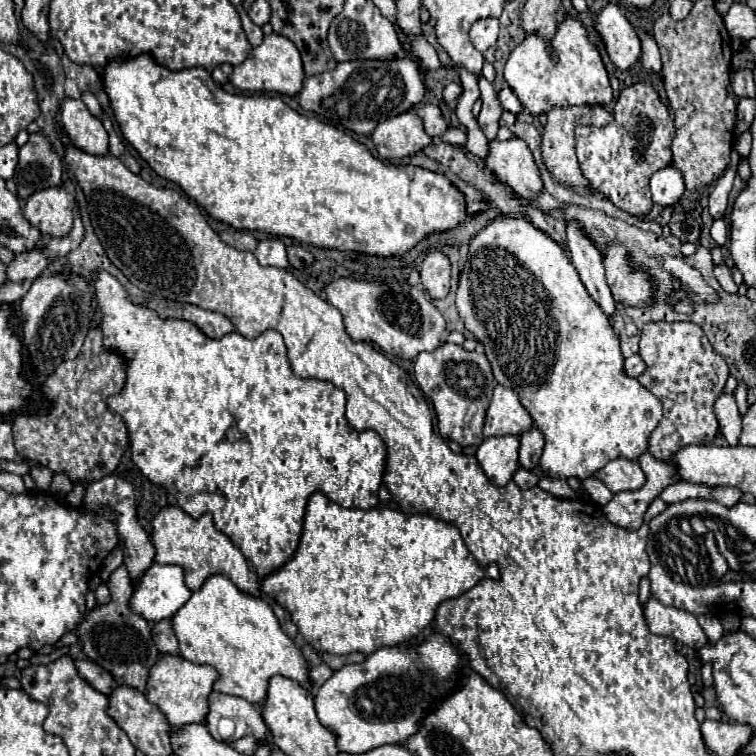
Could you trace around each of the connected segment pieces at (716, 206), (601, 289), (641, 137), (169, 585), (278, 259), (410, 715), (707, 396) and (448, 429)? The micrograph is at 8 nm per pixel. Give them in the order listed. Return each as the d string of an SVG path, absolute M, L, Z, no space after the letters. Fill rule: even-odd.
M732 146L732 153L730 155L731 163L726 169L726 173L718 179L718 185L714 187L714 191L710 193L710 215L714 219L722 217L726 207L728 207L728 193L732 189L732 183L734 183L734 177L737 174L737 167L739 163L740 155Z
M568 225L566 227L566 239L570 247L570 257L572 263L588 289L590 297L602 307L602 311L610 317L614 313L614 297L610 293L610 287L604 277L604 265L602 265L602 255L586 237L582 237L582 229L578 225Z
M638 83L634 87L628 87L620 93L616 105L614 105L614 123L606 127L578 127L576 129L576 153L578 163L584 173L584 177L590 181L594 191L600 191L606 199L610 199L616 207L624 209L630 215L644 215L652 209L650 199L650 175L662 167L666 167L672 161L670 143L674 139L674 121L668 113L668 107L662 105L658 93L644 83Z
M152 563L140 577L132 579L132 589L130 609L150 623L170 619L190 599L184 569L178 565Z
M280 239L260 241L254 255L260 265L272 265L272 267L288 267L290 265L288 257L286 257L286 247Z
M440 633L426 635L416 645L382 647L368 655L364 663L344 665L340 671L334 671L334 675L316 691L314 707L318 721L336 735L336 745L344 753L366 753L380 745L404 743L406 737L418 731L418 721L424 717L424 711L432 707L436 699L452 693L462 665L464 663L458 649L454 649Z
M690 321L648 323L640 335L640 357L648 369L638 377L638 381L664 405L664 417L650 435L648 451L656 459L668 461L682 445L708 445L718 431L712 405L724 389L728 365L718 357L718 353L714 353L704 331Z
M444 343L432 353L420 353L414 363L414 375L422 393L432 401L438 429L444 439L452 439L462 447L482 443L484 415L492 401L496 379L484 353L464 351L460 345Z

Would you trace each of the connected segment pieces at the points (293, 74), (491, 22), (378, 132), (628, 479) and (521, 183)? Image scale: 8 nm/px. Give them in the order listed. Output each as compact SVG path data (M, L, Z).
M268 35L264 37L262 45L252 49L248 59L234 67L230 75L230 83L240 89L240 91L274 91L282 95L298 95L302 89L304 81L304 69L302 69L302 59L294 43L282 35Z
M486 17L486 19L478 19L472 29L470 29L470 39L472 45L478 51L486 51L488 47L492 47L498 39L498 29L500 29L500 21L496 17Z
M414 109L378 123L372 141L382 159L402 159L430 145L430 137Z
M614 459L606 467L596 471L592 477L600 479L612 493L634 491L646 483L640 465L630 459Z
M514 137L508 141L488 141L488 155L484 165L520 197L534 197L542 189L538 167L528 145Z

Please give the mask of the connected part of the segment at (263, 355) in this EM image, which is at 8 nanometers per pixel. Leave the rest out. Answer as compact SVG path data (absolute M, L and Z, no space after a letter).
M98 269L94 271L94 277L90 279L90 285L94 287L94 297L96 297L96 309L102 313L102 335L104 335L104 347L110 351L118 351L124 361L126 361L126 381L120 393L112 395L108 399L108 409L112 413L118 413L128 429L130 437L130 453L132 453L132 463L158 487L166 489L170 495L178 499L178 505L182 511L186 511L192 517L200 517L204 513L212 513L214 517L214 527L222 531L224 535L230 537L230 541L242 551L246 559L258 569L258 577L266 577L278 567L282 567L296 551L300 533L302 533L302 523L304 523L304 509L306 501L312 493L322 491L328 499L338 503L340 507L348 509L372 509L378 503L378 489L382 485L382 475L384 475L384 465L386 465L386 447L384 441L376 431L356 431L348 425L344 417L344 405L346 405L346 395L334 387L328 381L318 381L318 379L302 379L296 377L290 369L288 355L286 355L286 345L284 339L278 331L264 331L256 339L246 339L240 333L232 331L226 333L220 339L210 339L206 337L192 321L182 321L182 319L162 319L156 311L136 305L130 301L130 295L126 287L112 277L108 271Z

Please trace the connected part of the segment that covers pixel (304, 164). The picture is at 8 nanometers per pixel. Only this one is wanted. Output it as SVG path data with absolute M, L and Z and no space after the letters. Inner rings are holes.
M148 53L132 57L132 59L116 59L104 67L104 87L110 97L110 105L116 113L116 121L120 125L122 135L130 141L130 145L142 155L142 159L164 179L174 181L180 185L180 189L194 199L200 207L208 211L212 219L218 219L222 223L232 225L234 229L244 231L264 231L278 237L290 237L300 243L308 243L314 247L324 249L338 249L338 251L358 251L364 255L374 257L404 257L410 249L414 249L422 239L426 239L432 233L442 233L458 227L466 217L466 197L464 193L454 187L442 173L434 173L422 167L414 165L394 165L390 161L382 161L374 157L362 143L346 135L344 131L336 129L334 125L322 123L314 117L306 117L290 109L280 97L266 97L266 95L232 95L226 93L220 85L216 85L206 69L194 67L194 69L182 69L182 71L170 71L166 67L160 67Z

